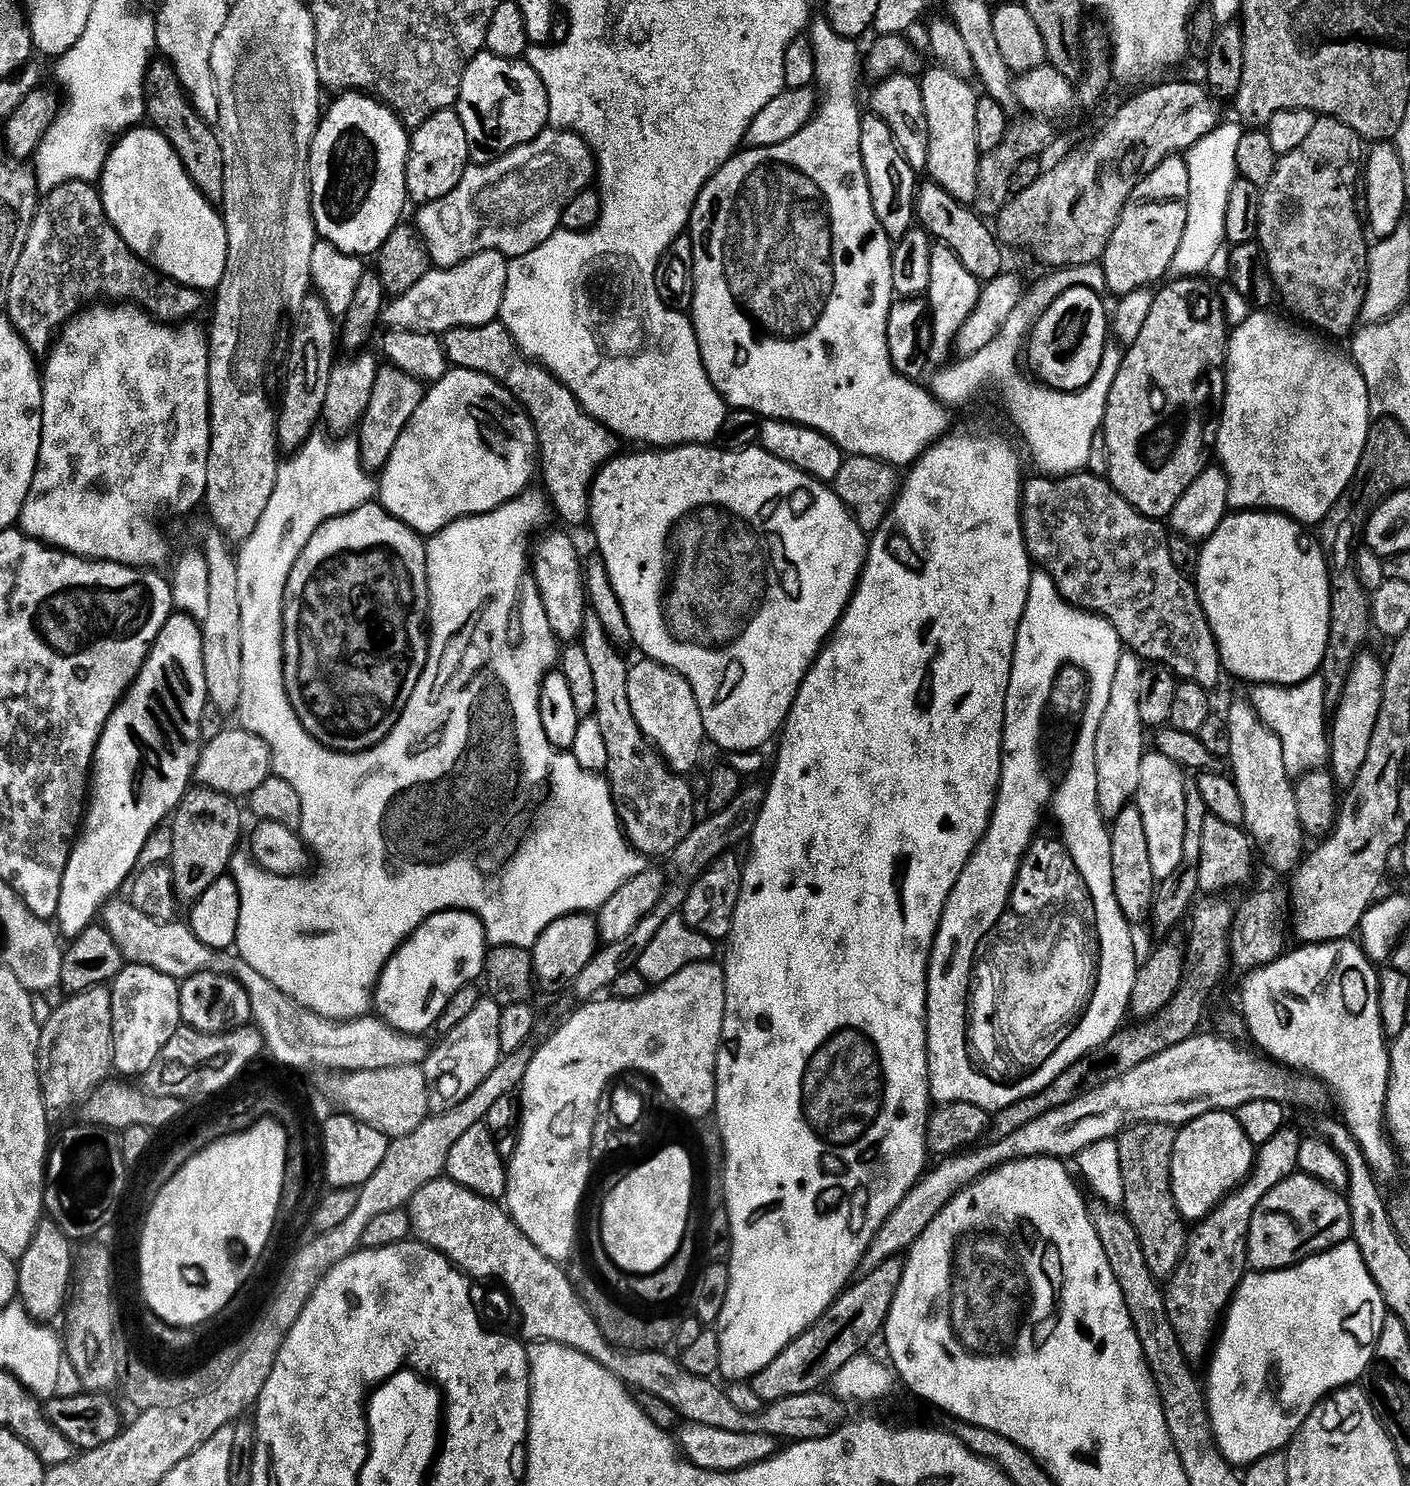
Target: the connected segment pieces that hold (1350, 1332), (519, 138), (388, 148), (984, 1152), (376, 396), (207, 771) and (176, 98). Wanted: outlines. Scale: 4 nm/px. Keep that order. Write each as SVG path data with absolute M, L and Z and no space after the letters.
M1353 1242L1338 1244L1335 1248L1328 1249L1327 1252L1309 1256L1307 1260L1301 1260L1292 1268L1282 1268L1279 1272L1253 1271L1251 1275L1245 1275L1241 1279L1240 1285L1236 1287L1236 1291L1231 1297L1226 1309L1226 1319L1222 1324L1222 1331L1215 1341L1214 1351L1210 1356L1212 1365L1208 1368L1208 1384L1206 1380L1208 1419L1212 1421L1212 1433L1216 1436L1216 1444L1220 1447L1221 1454L1233 1466L1247 1466L1258 1462L1264 1456L1271 1456L1273 1452L1287 1449L1296 1433L1303 1428L1305 1420L1313 1415L1312 1407L1327 1392L1354 1383L1363 1376L1368 1367L1373 1367L1377 1340L1381 1336L1382 1326L1388 1315L1387 1301L1384 1295L1379 1292L1370 1270L1367 1269L1366 1262L1363 1261L1363 1256L1359 1252L1359 1246Z
M487 50L479 52L469 62L468 69L464 71L460 99L457 100L454 111L460 117L462 126L466 130L470 156L477 165L491 165L507 157L507 152L512 152L515 148L522 147L523 144L531 145L539 138L540 132L549 127L548 95L539 74L523 59L507 60Z
M353 90L337 95L333 100L336 101L329 108L327 105L319 121L308 153L306 172L310 177L310 190L312 186L310 194L312 216L320 216L320 212L324 212L324 208L320 208L320 200L324 200L324 180L328 180L328 152L332 152L332 144L336 144L336 136L340 136L344 128L360 128L360 132L368 132L368 136L372 136L372 144L376 144L376 148L384 148L384 152L404 152L404 138L410 134L399 116L387 104L371 94Z
M1043 1119L1031 1120L1024 1128L1020 1129L1018 1138L992 1140L985 1148L980 1146L975 1150L949 1155L947 1158L941 1159L939 1161L941 1164L934 1170L932 1168L918 1184L914 1185L902 1204L890 1214L890 1218L886 1219L886 1224L882 1226L881 1232L874 1238L860 1261L859 1275L861 1277L868 1276L880 1264L891 1261L897 1255L895 1252L901 1251L900 1253L903 1253L911 1248L912 1243L926 1230L926 1226L930 1226L930 1222L934 1222L937 1214L963 1188L969 1188L980 1177L985 1177L988 1173L1001 1168L1002 1165L1012 1163L1013 1160L1034 1157L1036 1156L1036 1148L1052 1148L1052 1144L1056 1144L1056 1140L1048 1140L1045 1121Z
M384 366L379 369L377 381L374 382L373 396L370 398L368 410L358 428L360 460L368 470L383 469L384 463L390 458L406 422L418 410L424 401L425 385L415 376L406 374L401 368Z
M233 726L229 732L220 732L212 741L205 743L200 750L200 760L196 764L194 780L197 785L221 792L223 796L246 798L262 782L273 775L272 752L254 734L250 734L242 727Z
M163 58L153 59L148 66L148 77L144 83L146 93L146 120L151 127L163 134L174 146L178 158L196 184L196 189L213 202L223 201L226 186L226 166L219 135L213 125L208 124L194 110L190 98L184 93L182 82L171 64Z

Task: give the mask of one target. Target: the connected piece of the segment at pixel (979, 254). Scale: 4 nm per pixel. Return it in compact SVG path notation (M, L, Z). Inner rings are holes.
M935 182L927 183L919 185L916 198L915 219L919 227L927 232L933 241L954 250L958 262L962 262L962 266L966 266L966 270L970 270L970 274L974 274L976 280L987 282L1005 275L1003 252L1005 249L997 233L989 225L988 229L984 225L987 223L969 205L955 200L950 193L942 190L942 186L938 186Z

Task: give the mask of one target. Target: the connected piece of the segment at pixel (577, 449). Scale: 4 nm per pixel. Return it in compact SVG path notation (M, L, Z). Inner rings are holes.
M503 323L451 328L443 333L442 343L449 365L474 370L497 380L528 413L536 427L542 476L544 472L544 484L548 487L547 495L555 515L557 512L568 524L587 525L592 511L592 484L596 473L609 460L615 460L621 451L621 441L616 433L588 415L577 402L576 395L547 368L525 356Z

